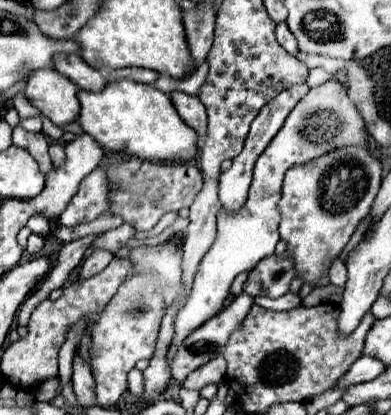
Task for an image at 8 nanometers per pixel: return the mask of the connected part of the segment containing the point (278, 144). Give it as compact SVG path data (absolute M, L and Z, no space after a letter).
M326 82L318 88L312 88L290 112L284 128L270 142L268 150L256 160L254 178L250 186L250 194L246 204L236 214L218 214L218 234L212 248L198 264L198 272L194 274L192 292L186 298L184 306L178 310L174 320L174 338L168 348L168 360L176 356L178 346L184 338L188 338L196 328L200 328L206 320L216 316L230 294L230 286L240 272L250 272L262 258L272 256L274 248L280 240L278 236L278 200L282 190L284 174L290 166L300 162L310 162L320 154L332 152L340 146L364 146L368 142L366 124L354 106L354 102L346 94L346 86L342 82Z

